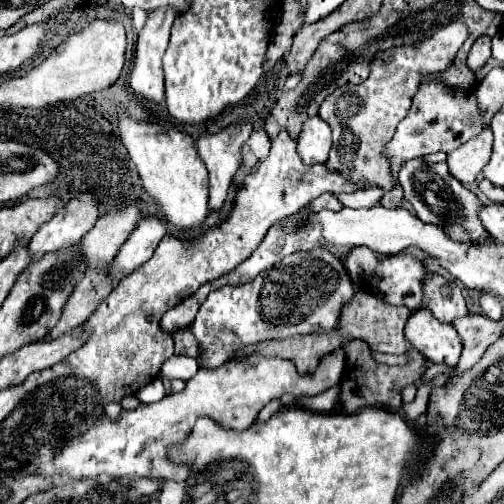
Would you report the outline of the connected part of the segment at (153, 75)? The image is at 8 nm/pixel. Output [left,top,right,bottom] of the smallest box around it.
[130,7,176,103]

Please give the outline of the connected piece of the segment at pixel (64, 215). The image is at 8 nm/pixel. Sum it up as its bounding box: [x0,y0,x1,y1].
[30,193,98,259]

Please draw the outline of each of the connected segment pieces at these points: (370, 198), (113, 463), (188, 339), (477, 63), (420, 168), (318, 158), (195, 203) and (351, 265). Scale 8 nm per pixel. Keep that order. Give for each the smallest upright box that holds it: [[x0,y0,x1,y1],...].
[[336,187,384,207],[52,349,344,481],[172,329,200,359],[468,35,490,71],[398,159,492,241],[298,117,332,163],[116,111,208,227],[346,247,376,287]]

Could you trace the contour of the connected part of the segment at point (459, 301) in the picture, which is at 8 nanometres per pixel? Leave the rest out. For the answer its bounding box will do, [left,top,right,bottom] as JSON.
[422,273,468,323]

